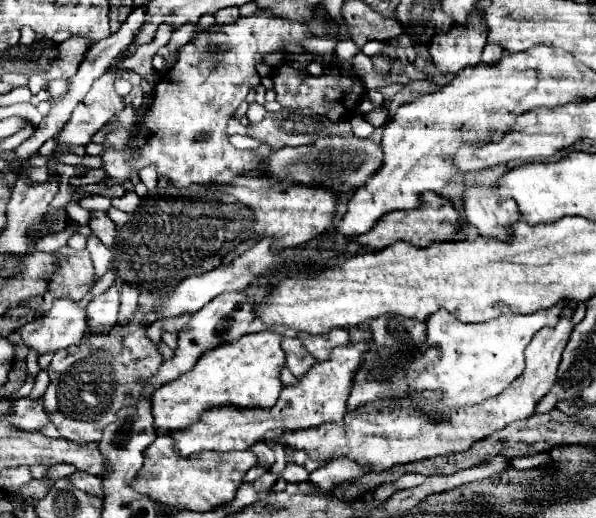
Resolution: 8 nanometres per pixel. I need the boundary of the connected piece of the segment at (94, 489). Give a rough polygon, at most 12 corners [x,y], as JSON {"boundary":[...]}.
{"boundary":[[85,472],[69,476],[71,484],[91,496],[103,498],[101,478]]}

